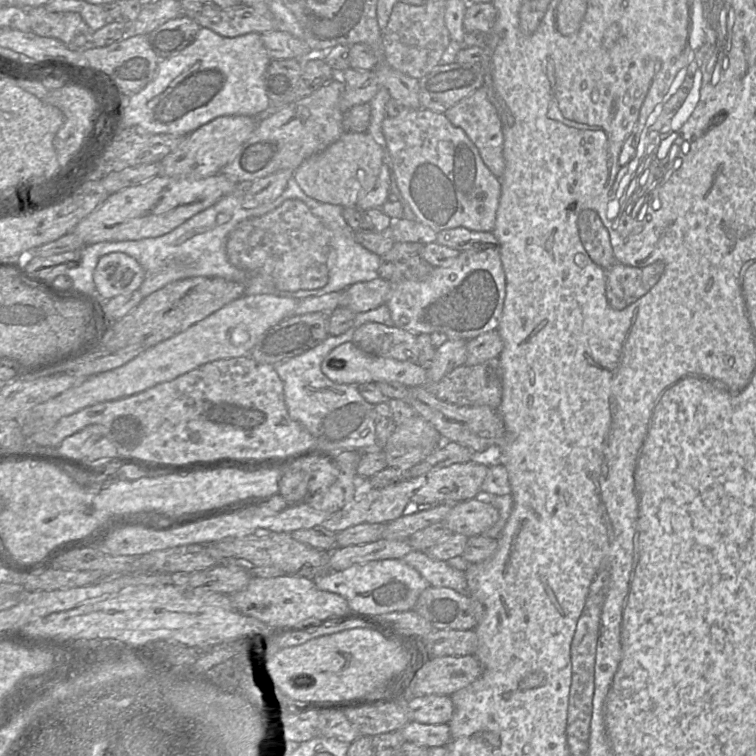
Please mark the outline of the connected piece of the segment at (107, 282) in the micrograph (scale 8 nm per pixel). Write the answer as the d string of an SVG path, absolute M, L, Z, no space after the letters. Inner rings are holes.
M112 252L102 256L95 267L93 280L97 295L109 300L138 290L145 279L145 270L133 257Z

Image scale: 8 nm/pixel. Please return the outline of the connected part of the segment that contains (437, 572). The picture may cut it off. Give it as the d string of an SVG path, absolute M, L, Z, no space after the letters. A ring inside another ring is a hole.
M412 550L402 560L415 568L433 587L448 587L460 593L467 593L465 571L451 567L447 561L431 557L429 553Z

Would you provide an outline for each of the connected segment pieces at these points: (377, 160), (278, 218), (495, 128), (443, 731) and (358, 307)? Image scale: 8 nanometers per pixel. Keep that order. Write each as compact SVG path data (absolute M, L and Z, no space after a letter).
M367 131L348 132L325 150L307 158L294 170L293 178L314 200L343 208L357 207L358 201L373 189L383 164L382 147Z
M288 199L275 210L239 224L229 235L226 253L233 266L248 273L245 295L283 297L300 289L313 290L327 284L329 269L336 260L331 239L332 231L304 202Z
M481 87L477 89L473 94L448 109L444 114L455 127L462 129L477 147L481 159L491 173L495 177L501 178L505 169L502 123L495 107L488 99L485 88Z
M409 721L401 729L401 733L405 741L424 747L445 746L450 739L450 727L448 723L424 724Z
M377 277L366 282L358 282L341 291L339 307L348 308L355 313L373 310L385 304L393 285Z

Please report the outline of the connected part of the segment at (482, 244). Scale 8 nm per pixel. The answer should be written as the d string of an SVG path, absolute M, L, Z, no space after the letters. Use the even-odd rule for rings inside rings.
M463 227L440 231L436 242L459 252L481 251L495 247L498 249L498 241L492 232L472 231Z

